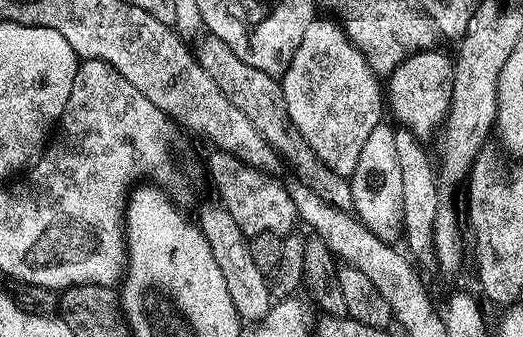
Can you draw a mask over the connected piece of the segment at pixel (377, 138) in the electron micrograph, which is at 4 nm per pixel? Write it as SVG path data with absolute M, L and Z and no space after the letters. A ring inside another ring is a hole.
M380 121L377 129L369 133L365 146L361 148L361 158L357 161L357 169L353 169L349 177L353 193L354 214L378 239L388 241L400 238L403 225L401 169L397 165L395 133L394 126L390 127L387 121Z

